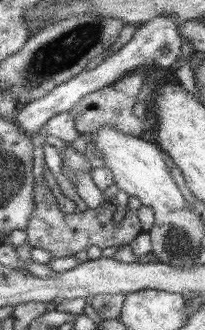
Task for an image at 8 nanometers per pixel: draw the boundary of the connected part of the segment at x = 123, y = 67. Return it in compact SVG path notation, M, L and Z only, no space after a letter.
M157 17L157 19L141 25L141 27L135 30L133 37L119 51L105 58L96 68L93 68L91 71L84 71L75 79L56 86L51 92L38 99L33 99L25 105L16 115L17 127L23 133L33 137L35 134L39 134L39 131L43 129L43 125L54 116L69 112L79 100L83 100L83 96L87 96L87 94L91 94L91 92L95 92L101 87L110 85L115 80L129 73L131 74L136 66L155 65L157 68L163 68L163 70L171 67L176 62L181 48L181 38L179 33L177 33L178 23L175 17Z

